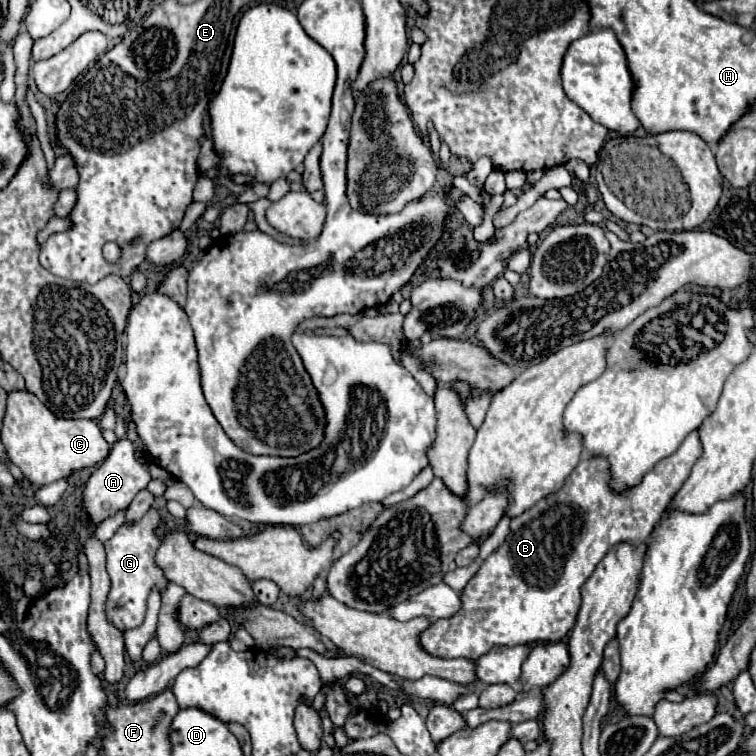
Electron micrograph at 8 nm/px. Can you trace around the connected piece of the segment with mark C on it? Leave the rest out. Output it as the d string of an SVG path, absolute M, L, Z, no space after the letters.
M27 391L9 393L1 441L5 447L9 447L9 459L35 487L43 487L69 477L71 471L93 467L101 463L111 449L111 445L101 435L101 427L95 421L59 419L35 395Z

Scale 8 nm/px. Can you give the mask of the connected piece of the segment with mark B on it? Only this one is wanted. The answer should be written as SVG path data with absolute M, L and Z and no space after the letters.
M693 431L687 439L679 445L679 449L663 459L655 471L647 473L643 481L629 489L625 495L613 493L607 487L609 479L609 465L605 459L589 459L583 457L573 473L567 477L565 485L559 493L545 497L535 507L527 509L527 513L511 519L511 531L505 537L503 545L497 547L479 567L479 571L471 577L467 587L463 589L463 609L459 615L451 619L433 621L421 635L419 645L425 653L443 659L457 659L465 657L477 661L485 655L491 647L515 647L515 645L529 645L537 641L561 641L567 633L575 627L577 611L581 605L581 587L591 577L599 561L609 553L611 547L619 543L641 545L655 525L661 521L663 513L667 511L669 503L673 501L675 493L681 489L683 481L689 477L693 463L701 457L701 441L699 433Z

